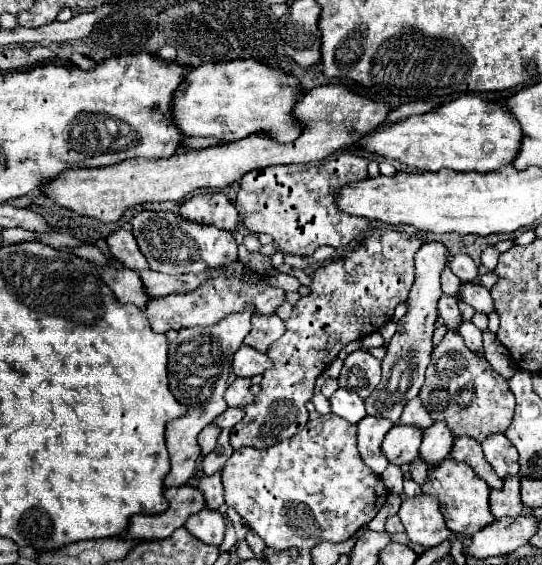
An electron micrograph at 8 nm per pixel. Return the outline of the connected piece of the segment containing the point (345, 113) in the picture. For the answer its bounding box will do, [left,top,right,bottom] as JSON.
[45,84,391,224]

